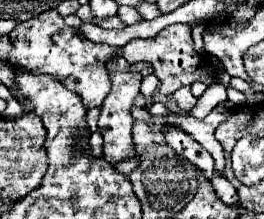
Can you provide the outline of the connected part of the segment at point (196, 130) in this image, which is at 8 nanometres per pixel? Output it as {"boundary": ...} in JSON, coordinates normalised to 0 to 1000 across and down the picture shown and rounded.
{"boundary":[[[848,461],[848,470],[833,470],[826,489],[811,489],[803,516],[795,516],[780,543],[735,543],[735,534],[720,534],[720,525],[667,525],[667,516],[636,534],[636,553],[689,571],[689,589],[697,589],[705,607],[720,607],[727,635],[750,644],[750,653],[811,717],[811,772],[841,804],[848,804],[845,781],[856,763],[856,726],[848,726],[848,680],[841,680],[841,662],[833,662],[833,653],[818,644],[818,626],[811,626],[811,598],[818,598],[818,580],[826,580],[841,553],[856,553],[856,534],[871,534],[879,498],[886,498],[886,470]]]}

